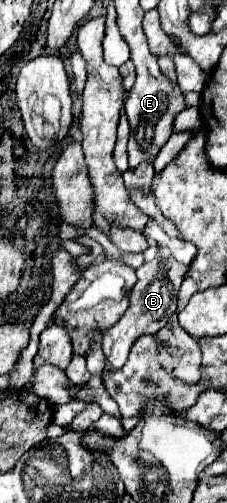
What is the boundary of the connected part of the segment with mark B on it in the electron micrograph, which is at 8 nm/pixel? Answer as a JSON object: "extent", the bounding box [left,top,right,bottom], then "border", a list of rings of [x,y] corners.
{"extent":[102,246,188,370],"border":[[[160,246],[158,254],[152,262],[146,262],[136,270],[138,282],[134,284],[132,294],[130,294],[130,308],[126,310],[126,314],[110,330],[104,332],[102,352],[108,360],[110,370],[120,370],[124,366],[124,362],[128,360],[128,352],[130,352],[132,344],[142,334],[156,334],[160,328],[164,328],[168,324],[170,316],[176,312],[178,290],[180,290],[186,274],[188,274],[188,266],[176,262],[172,258],[170,250],[164,248],[164,246]]]}

